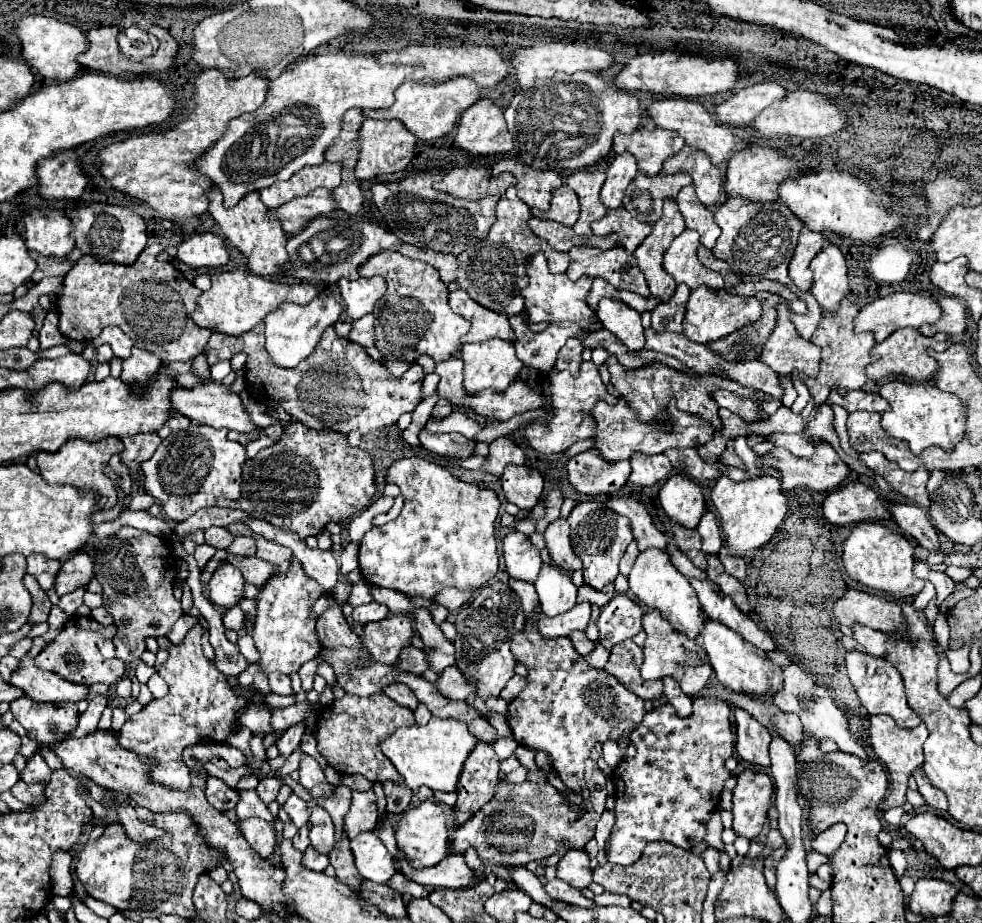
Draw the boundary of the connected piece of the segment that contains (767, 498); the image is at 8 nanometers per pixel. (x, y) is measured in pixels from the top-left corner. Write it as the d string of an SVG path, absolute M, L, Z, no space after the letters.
M723 475L719 477L717 485L711 491L711 501L721 515L721 529L723 529L727 547L735 555L747 549L765 545L773 537L773 533L777 531L777 527L781 525L787 513L787 499L781 491L781 481L771 475L741 481L741 483L735 483Z

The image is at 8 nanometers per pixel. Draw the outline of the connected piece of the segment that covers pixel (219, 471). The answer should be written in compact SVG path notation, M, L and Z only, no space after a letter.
M191 423L187 431L177 431L163 439L153 457L141 463L145 491L161 503L173 521L185 521L195 511L217 505L217 499L241 499L241 465L245 459L245 447L229 441L227 429Z

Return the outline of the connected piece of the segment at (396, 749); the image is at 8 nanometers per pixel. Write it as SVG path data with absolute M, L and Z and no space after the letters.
M431 717L427 725L411 725L401 727L389 739L385 739L379 747L389 757L389 761L397 767L405 785L419 791L421 785L427 785L433 791L457 791L457 783L461 779L461 771L465 767L465 759L477 745L477 739L469 733L465 723L453 719L437 719Z

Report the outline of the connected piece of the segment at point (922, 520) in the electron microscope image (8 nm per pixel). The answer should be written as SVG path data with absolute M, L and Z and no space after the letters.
M893 503L889 511L903 533L915 537L927 551L939 551L937 529L931 525L927 513L921 507L913 503Z

